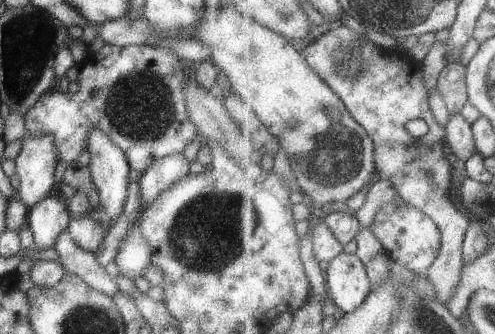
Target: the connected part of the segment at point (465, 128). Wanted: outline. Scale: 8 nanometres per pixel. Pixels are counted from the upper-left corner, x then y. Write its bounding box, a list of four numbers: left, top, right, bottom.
[447,113,479,162]

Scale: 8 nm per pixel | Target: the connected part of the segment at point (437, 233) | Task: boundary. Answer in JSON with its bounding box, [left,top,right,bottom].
[371,202,443,273]

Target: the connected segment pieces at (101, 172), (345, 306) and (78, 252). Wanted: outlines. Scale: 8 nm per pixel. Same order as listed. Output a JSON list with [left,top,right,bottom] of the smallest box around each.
[[85,129,130,222],[327,251,375,313],[53,229,123,296]]

